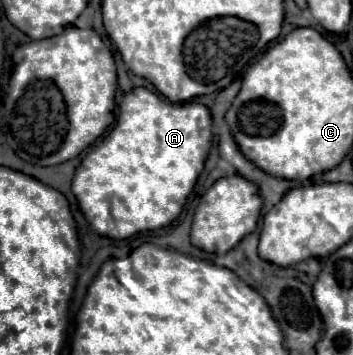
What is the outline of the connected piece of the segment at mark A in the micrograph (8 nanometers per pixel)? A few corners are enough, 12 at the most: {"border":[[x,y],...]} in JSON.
{"border":[[129,91],[73,177],[111,239],[169,225],[211,147],[201,103]]}

